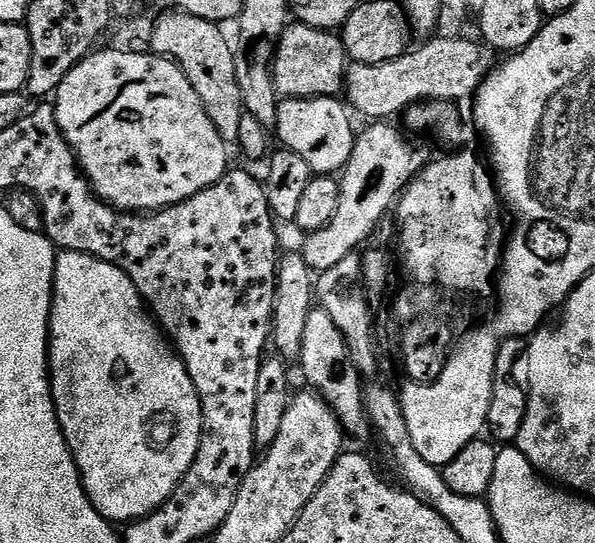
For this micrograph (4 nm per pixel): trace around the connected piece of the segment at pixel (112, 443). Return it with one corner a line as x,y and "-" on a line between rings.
58,250
53,278
53,308
49,314
49,384
53,390
57,420
73,454
73,460
77,462
85,492
93,508
114,525
128,525
136,520
146,519
151,513
158,511
172,497
183,477
191,469
199,453
205,419
201,415
201,398
187,373
185,362
155,322
145,300
122,267
116,267
114,263
96,259
94,255
87,253

